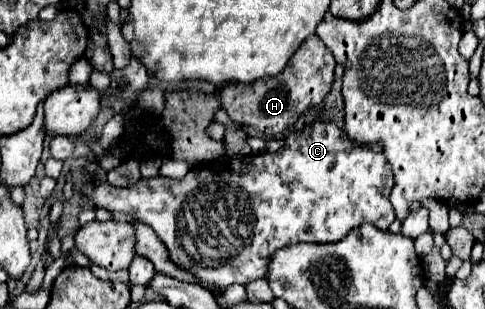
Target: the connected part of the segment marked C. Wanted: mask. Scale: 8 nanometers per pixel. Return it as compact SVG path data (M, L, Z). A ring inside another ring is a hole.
M314 122L302 130L290 132L284 138L284 146L272 154L264 152L244 158L224 156L210 164L192 168L182 180L154 176L148 180L142 178L130 188L114 188L106 182L84 184L80 192L94 208L130 214L132 220L148 224L166 244L176 266L192 272L206 284L228 288L232 284L246 284L264 278L270 254L292 242L338 242L350 230L360 228L366 222L372 222L380 230L388 230L396 220L394 208L388 200L392 186L394 176L380 144L360 144L350 140L334 122ZM192 226L196 236L190 234Z

